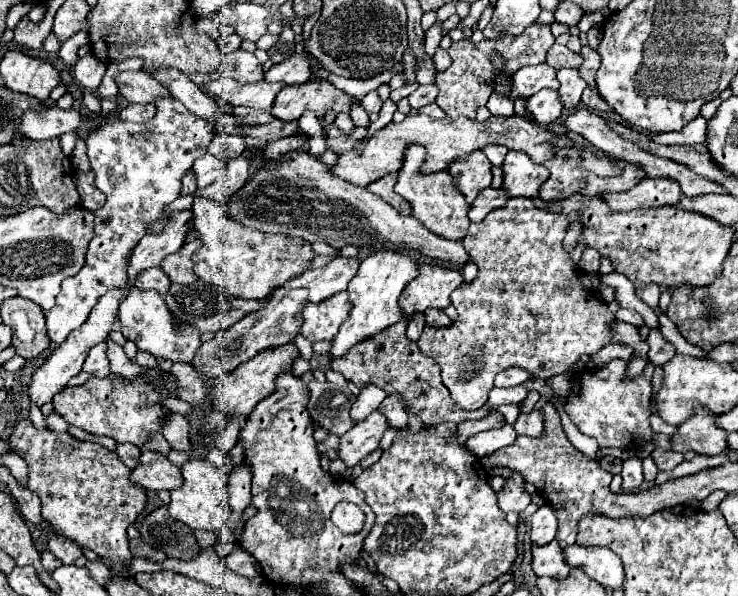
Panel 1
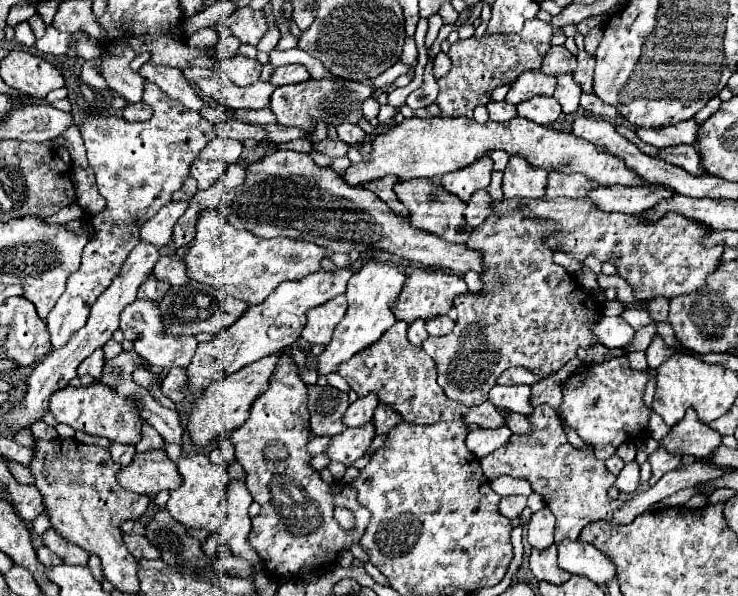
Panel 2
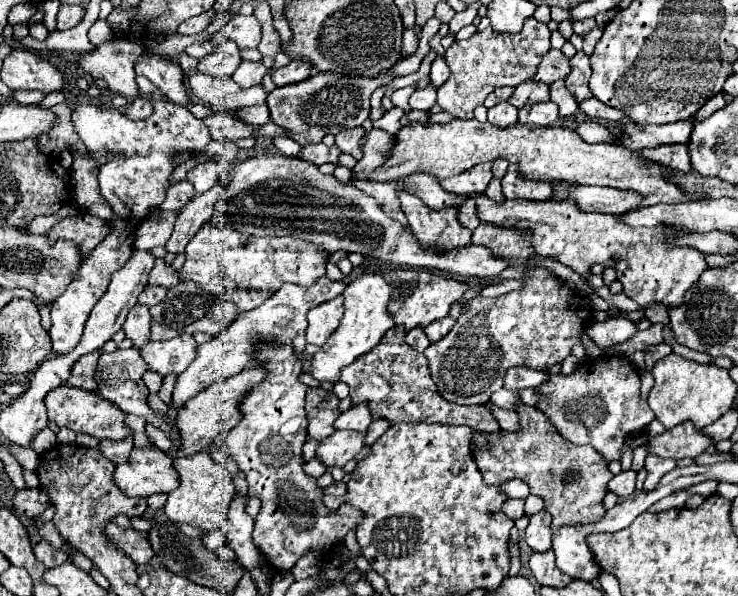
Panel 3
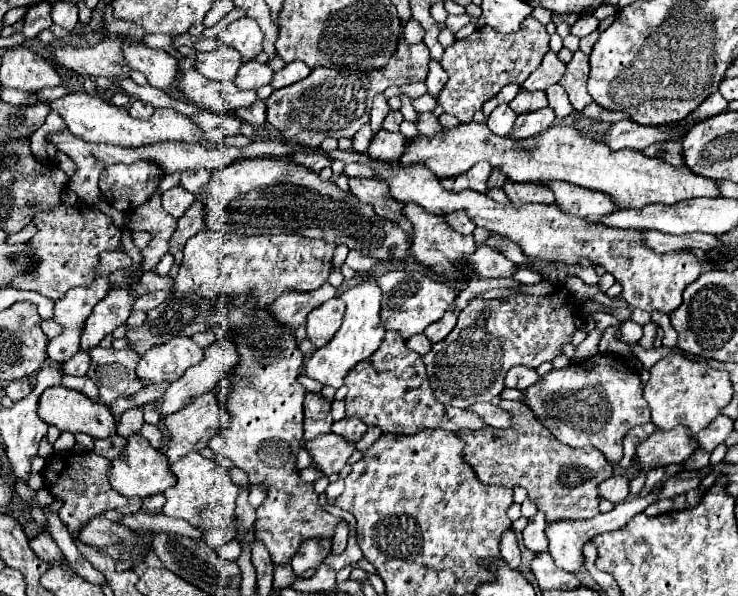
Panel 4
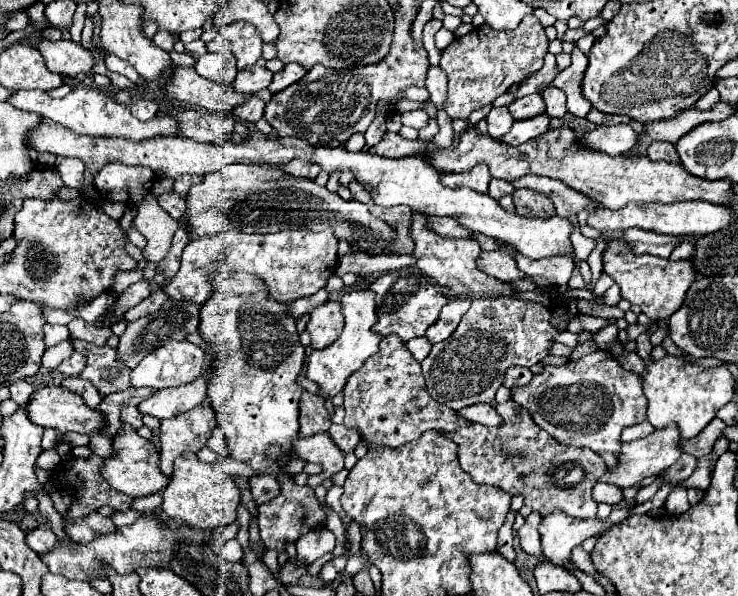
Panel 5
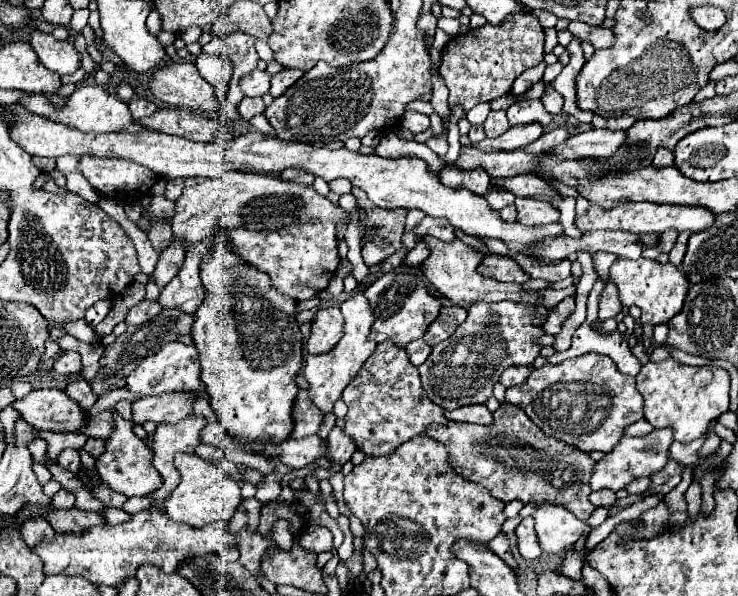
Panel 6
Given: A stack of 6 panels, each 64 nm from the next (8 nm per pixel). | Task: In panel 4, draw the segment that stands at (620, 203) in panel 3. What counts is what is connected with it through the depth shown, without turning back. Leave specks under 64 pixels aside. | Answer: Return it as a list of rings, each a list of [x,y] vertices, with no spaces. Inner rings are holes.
[[[560,180],[544,182],[544,184],[552,188],[552,192],[556,196],[556,202],[564,210],[568,210],[576,216],[584,216],[584,218],[590,218],[590,220],[600,220],[602,216],[608,216],[608,214],[618,210],[614,198],[608,196],[606,192],[578,188],[574,184],[566,184],[566,182],[560,182]]]

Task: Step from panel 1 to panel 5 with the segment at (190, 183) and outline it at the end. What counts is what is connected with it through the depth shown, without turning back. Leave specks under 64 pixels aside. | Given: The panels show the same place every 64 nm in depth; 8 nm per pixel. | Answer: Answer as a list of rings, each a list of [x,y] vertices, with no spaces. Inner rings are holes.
[[[166,192],[162,196],[158,196],[158,204],[174,218],[174,220],[180,220],[186,212],[186,198],[176,194],[176,192]]]

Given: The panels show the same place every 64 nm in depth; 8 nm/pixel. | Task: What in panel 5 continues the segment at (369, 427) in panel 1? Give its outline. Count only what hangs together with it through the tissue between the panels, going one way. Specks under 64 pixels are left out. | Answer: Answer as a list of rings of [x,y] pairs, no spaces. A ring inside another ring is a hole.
[[[328,432],[316,434],[312,438],[296,440],[294,456],[304,458],[306,462],[318,462],[322,466],[322,474],[318,474],[320,482],[338,474],[344,468],[344,452],[336,446]]]

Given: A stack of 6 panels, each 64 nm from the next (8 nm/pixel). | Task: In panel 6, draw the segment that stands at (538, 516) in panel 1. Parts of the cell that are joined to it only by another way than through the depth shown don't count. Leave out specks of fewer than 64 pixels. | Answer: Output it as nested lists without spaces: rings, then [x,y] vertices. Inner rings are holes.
[[[528,516],[520,522],[520,526],[516,528],[516,536],[518,536],[518,550],[524,558],[534,560],[538,558],[540,552],[540,544],[536,540],[536,532],[534,532],[534,518]]]

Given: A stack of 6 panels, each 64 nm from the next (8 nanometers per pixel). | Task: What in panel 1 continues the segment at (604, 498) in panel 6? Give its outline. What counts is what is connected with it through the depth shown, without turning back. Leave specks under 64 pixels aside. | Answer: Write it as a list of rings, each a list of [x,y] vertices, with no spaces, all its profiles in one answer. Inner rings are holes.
[[[638,456],[624,460],[622,466],[622,488],[626,488],[626,492],[638,490],[640,484],[644,482],[644,474],[642,474],[642,460]]]

